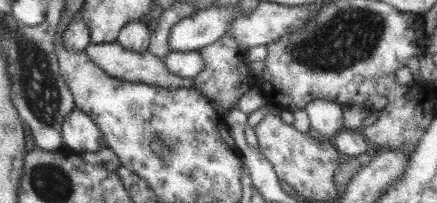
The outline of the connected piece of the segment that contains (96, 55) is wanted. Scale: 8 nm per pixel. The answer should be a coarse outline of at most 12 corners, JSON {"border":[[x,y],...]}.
{"border":[[89,43],[105,74],[162,87],[192,87],[167,70],[164,56],[119,43]]}

